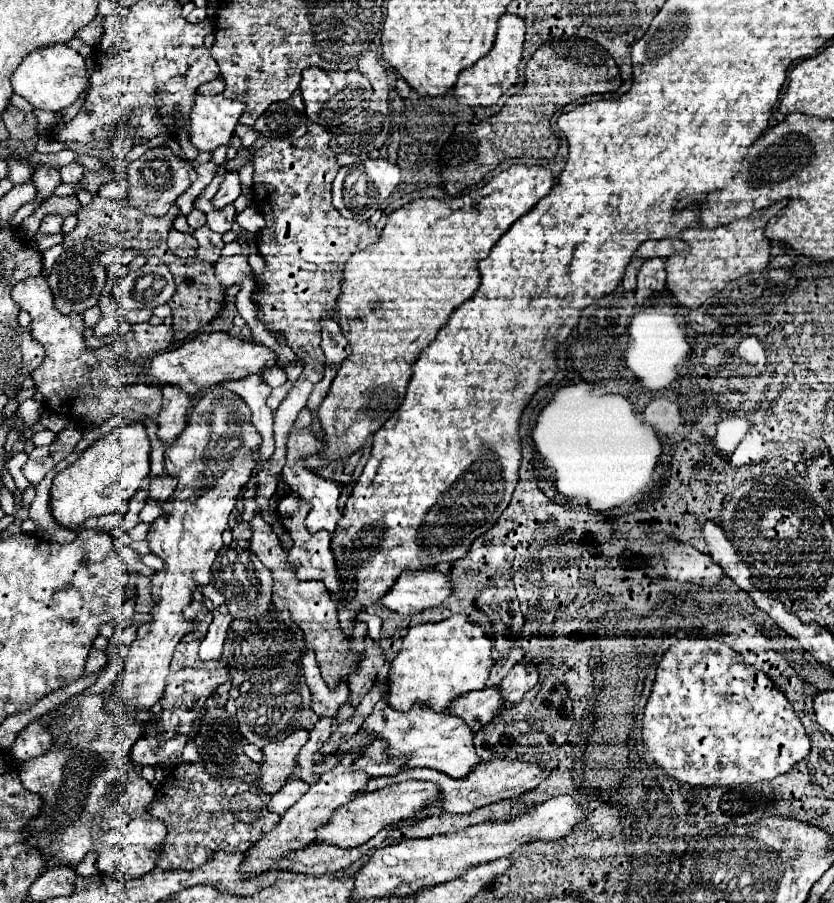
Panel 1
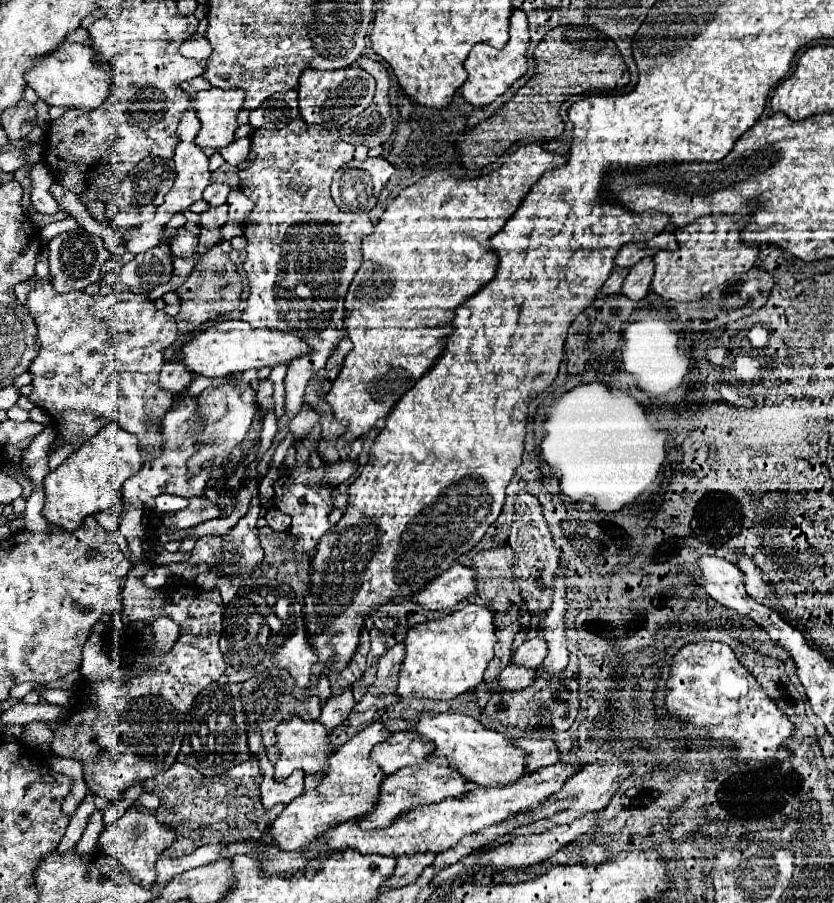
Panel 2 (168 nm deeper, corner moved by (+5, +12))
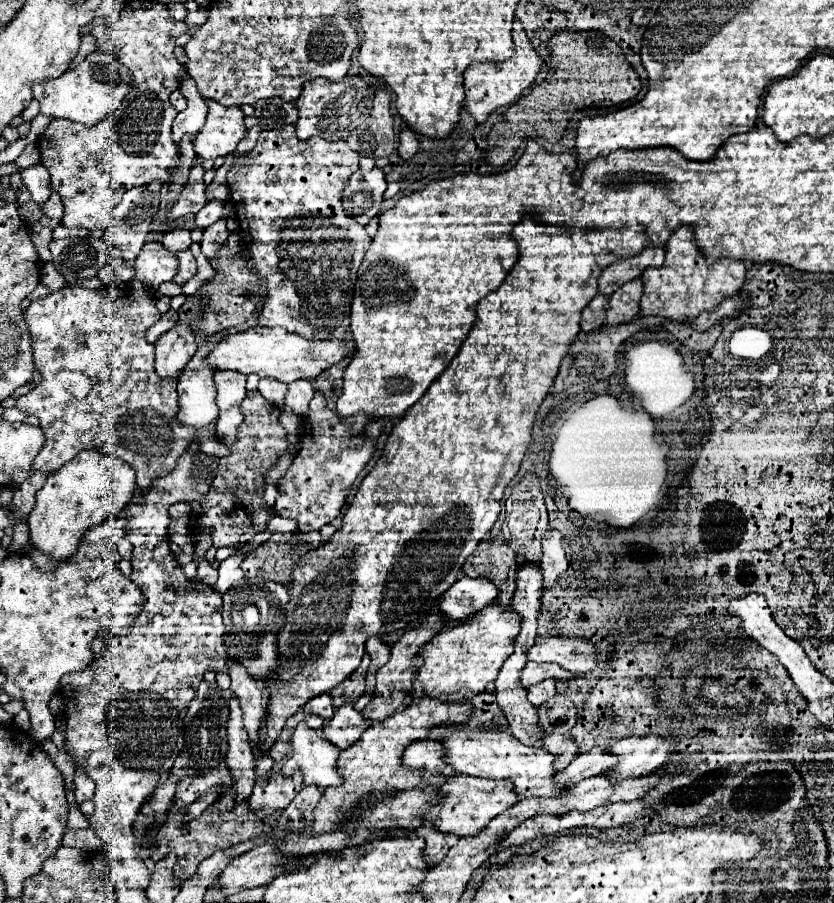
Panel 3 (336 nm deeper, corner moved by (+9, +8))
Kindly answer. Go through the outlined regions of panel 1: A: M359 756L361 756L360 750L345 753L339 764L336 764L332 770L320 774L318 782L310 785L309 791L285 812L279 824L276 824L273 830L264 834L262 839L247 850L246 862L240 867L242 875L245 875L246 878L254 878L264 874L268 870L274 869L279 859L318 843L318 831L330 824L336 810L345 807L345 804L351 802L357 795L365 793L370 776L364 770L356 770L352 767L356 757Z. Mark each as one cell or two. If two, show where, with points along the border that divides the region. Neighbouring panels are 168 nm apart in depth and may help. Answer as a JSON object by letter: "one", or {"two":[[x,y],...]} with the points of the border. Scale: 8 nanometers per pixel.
{"A":"one"}

